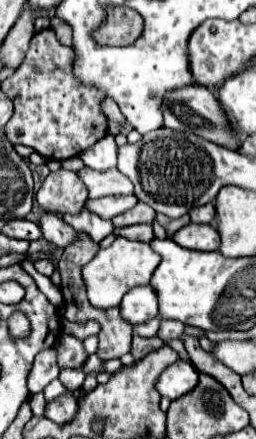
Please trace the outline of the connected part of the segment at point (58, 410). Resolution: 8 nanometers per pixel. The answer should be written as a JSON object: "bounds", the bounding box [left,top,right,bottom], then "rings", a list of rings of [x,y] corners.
{"bounds":[45,395,77,423],"rings":[[[63,395],[51,403],[47,403],[47,409],[45,409],[45,415],[55,421],[55,423],[71,423],[77,415],[77,401],[73,399],[73,395]]]}

